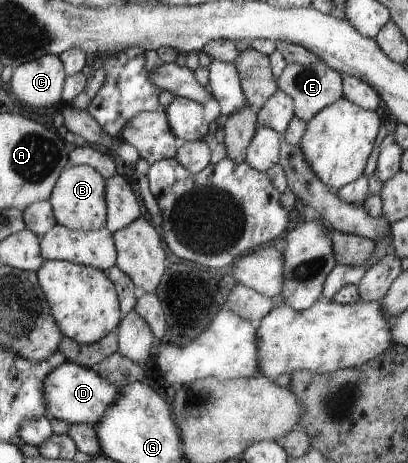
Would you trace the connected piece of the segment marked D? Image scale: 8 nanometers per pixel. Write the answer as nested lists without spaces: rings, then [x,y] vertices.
[[[68,360],[45,377],[42,390],[46,400],[45,415],[49,420],[57,418],[57,420],[66,420],[69,424],[83,423],[93,426],[98,424],[107,412],[108,406],[111,406],[120,396],[117,385],[105,380],[93,369],[79,366]]]

